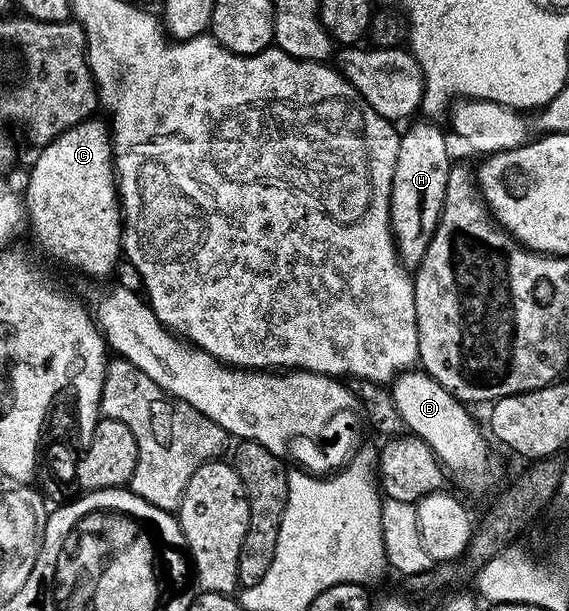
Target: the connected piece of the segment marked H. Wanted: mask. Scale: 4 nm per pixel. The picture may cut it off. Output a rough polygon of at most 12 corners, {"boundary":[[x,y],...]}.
{"boundary":[[433,120],[400,131],[391,228],[415,268],[447,196],[449,142]]}

